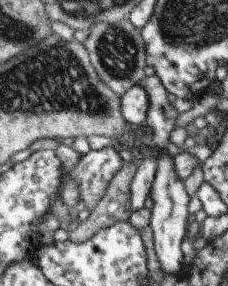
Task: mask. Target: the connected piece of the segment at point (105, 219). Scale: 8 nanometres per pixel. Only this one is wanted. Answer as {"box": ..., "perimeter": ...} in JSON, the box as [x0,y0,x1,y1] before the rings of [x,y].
{"box":[68,163,134,244],"perimeter":[[[125,163],[125,167],[118,172],[116,178],[110,184],[108,193],[101,203],[90,213],[84,222],[68,233],[69,239],[78,244],[90,241],[91,237],[97,236],[102,229],[112,227],[119,221],[130,219],[130,188],[134,179],[134,163]]]}

